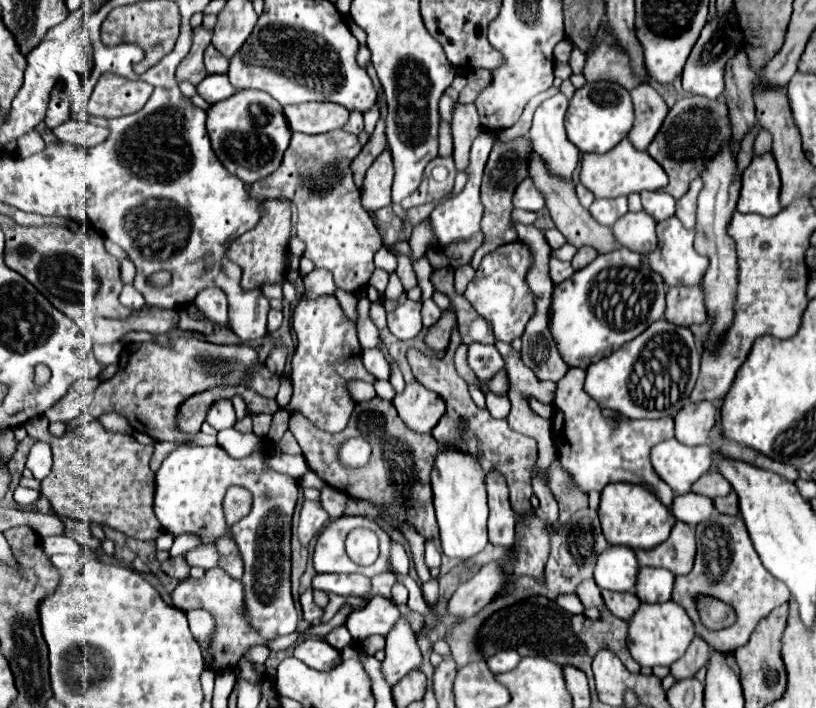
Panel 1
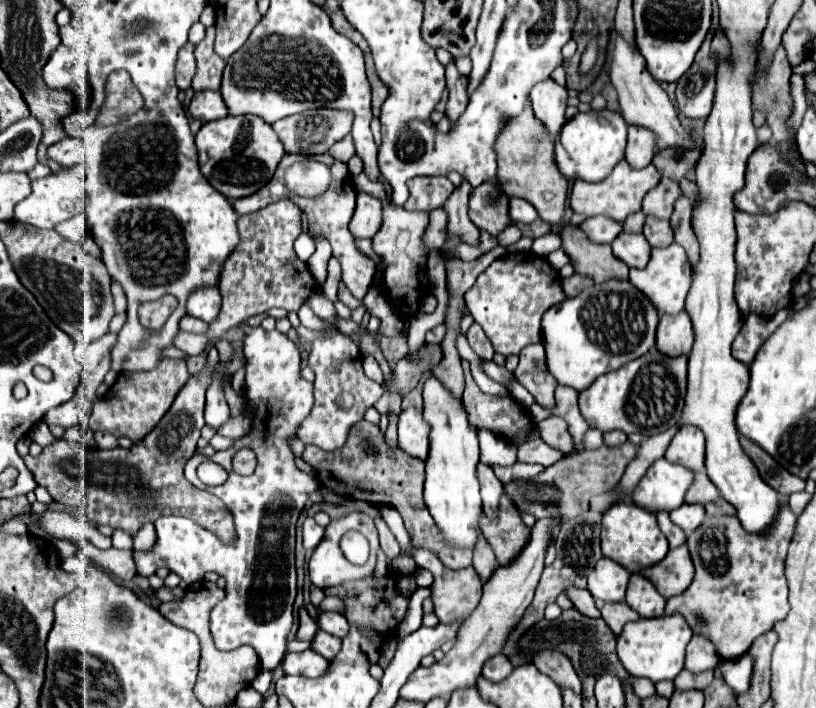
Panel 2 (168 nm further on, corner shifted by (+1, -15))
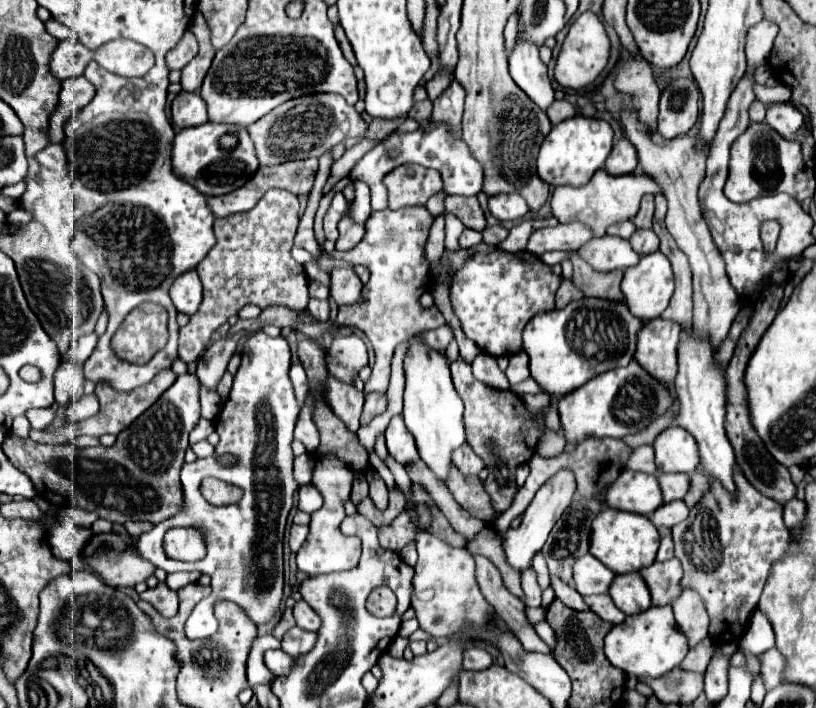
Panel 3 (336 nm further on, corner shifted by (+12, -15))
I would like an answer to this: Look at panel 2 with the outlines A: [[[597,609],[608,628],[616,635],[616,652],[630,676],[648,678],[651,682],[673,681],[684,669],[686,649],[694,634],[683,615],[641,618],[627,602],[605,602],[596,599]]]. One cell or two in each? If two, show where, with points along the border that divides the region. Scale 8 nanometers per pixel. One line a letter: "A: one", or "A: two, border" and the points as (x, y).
A: two, border (640, 617), (628, 622), (616, 635)

